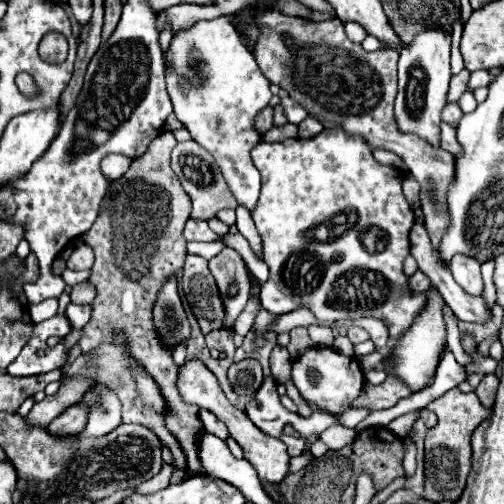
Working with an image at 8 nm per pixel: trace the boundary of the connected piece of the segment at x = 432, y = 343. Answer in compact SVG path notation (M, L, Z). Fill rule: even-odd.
M428 293L426 309L416 317L410 331L406 331L404 337L398 339L396 349L392 351L392 357L394 357L392 373L398 375L412 391L424 389L428 385L428 379L436 371L438 357L440 357L440 351L444 345L446 345L446 329L444 329L444 319L442 319L442 299L440 299L440 295Z

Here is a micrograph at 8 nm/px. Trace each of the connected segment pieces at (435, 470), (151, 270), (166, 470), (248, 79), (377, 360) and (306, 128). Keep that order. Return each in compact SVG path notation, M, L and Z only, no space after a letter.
M452 389L444 393L442 397L428 403L428 409L432 409L438 415L436 427L432 427L426 433L426 493L424 497L440 503L444 499L456 501L464 489L468 471L470 471L470 437L472 431L490 417L490 409L482 407L476 393L462 393L458 389Z
M162 131L148 145L146 153L136 157L130 169L112 183L110 193L102 201L98 221L82 235L84 243L90 245L96 255L90 275L90 283L96 287L96 299L92 303L92 317L82 327L80 349L90 351L102 341L112 343L116 329L124 331L128 353L140 361L162 389L170 409L166 427L186 455L186 471L202 473L202 465L196 455L196 435L202 431L198 407L184 403L178 395L178 367L172 359L172 351L164 345L164 341L160 341L160 335L152 325L152 305L156 303L160 285L184 267L188 255L182 231L184 223L190 219L190 197L184 193L180 179L170 169L170 153L174 145L174 135L170 131Z
M162 465L160 473L152 479L148 479L146 483L138 485L136 491L140 493L152 493L152 491L158 491L158 489L164 489L166 485L170 485L170 479L172 479L172 473L174 473L174 467L172 465Z
M216 17L212 21L196 21L192 27L174 33L170 47L164 53L164 67L168 89L176 103L176 119L190 131L192 139L214 157L236 201L252 211L260 193L260 173L250 159L250 151L260 143L260 133L254 127L254 119L272 99L270 81L262 75L256 59L252 57L252 51L244 45L230 17Z
M374 351L374 353L370 353L370 355L364 355L364 357L360 357L360 365L362 365L362 369L364 371L368 371L368 369L378 369L380 365L382 365L382 353L380 351Z
M306 117L306 119L298 125L298 137L302 137L302 139L314 137L314 135L318 135L320 131L322 131L322 125L320 125L316 119L312 119L312 117Z

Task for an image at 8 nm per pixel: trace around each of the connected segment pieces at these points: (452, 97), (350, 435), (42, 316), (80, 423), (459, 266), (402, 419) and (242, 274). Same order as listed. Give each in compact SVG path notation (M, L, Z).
M462 69L458 75L452 77L450 91L448 91L448 101L458 101L460 95L468 91L468 79L470 79L470 71L468 69Z
M336 425L336 427L330 427L326 429L320 439L328 445L328 449L342 449L346 445L350 445L356 437L356 429L348 429L348 427L342 427L342 425Z
M48 299L48 301L42 301L38 305L30 305L28 311L30 311L32 321L46 321L57 314L58 305L58 299Z
M72 405L48 425L48 433L56 433L56 437L68 437L80 433L84 425L86 425L86 411L78 405Z
M458 253L450 261L450 271L456 283L470 295L482 293L482 277L480 277L480 263L474 257L464 257Z
M420 410L413 411L412 413L408 413L406 415L402 415L396 419L394 419L390 425L388 425L388 429L390 429L395 435L400 437L401 439L405 439L406 435L412 429L414 423L419 419Z
M222 249L210 259L210 273L220 289L220 299L224 301L224 329L232 329L236 317L244 311L248 303L248 271L234 249Z

